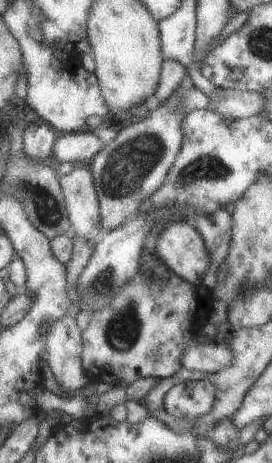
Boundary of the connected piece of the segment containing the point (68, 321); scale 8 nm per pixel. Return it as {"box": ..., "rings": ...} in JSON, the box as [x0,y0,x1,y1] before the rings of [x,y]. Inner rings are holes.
{"box":[43,316,90,398],"rings":[[[63,316],[50,324],[46,332],[43,351],[48,369],[54,375],[60,393],[68,396],[64,398],[70,398],[69,396],[72,396],[74,391],[78,391],[86,383],[90,382],[82,369],[81,359],[79,358],[79,353],[81,352],[81,330],[76,326],[74,316]]]}

